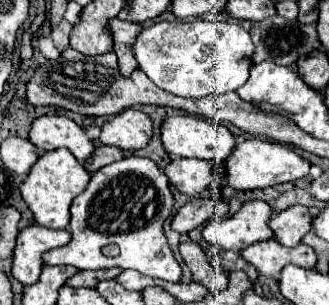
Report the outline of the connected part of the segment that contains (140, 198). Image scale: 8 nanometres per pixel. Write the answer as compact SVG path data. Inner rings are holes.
M125 157L115 161L103 171L97 171L85 193L81 193L71 205L71 235L73 239L57 249L43 253L47 265L75 265L77 269L135 269L143 275L157 277L163 281L179 283L183 273L177 263L163 225L173 215L173 193L169 181L159 165L147 157ZM115 243L121 253L119 257L105 257L101 249Z

